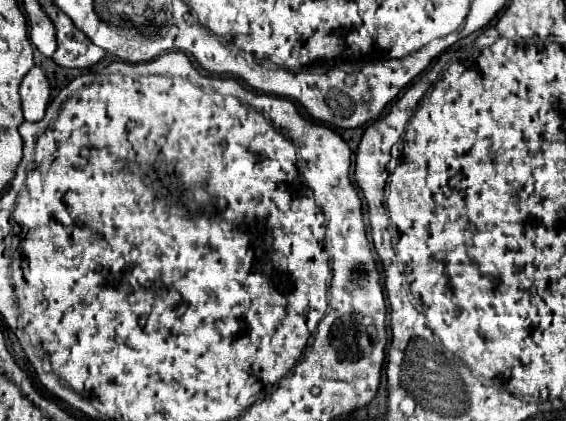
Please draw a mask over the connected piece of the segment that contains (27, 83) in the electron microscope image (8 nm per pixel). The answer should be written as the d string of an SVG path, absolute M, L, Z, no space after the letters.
M39 66L31 68L31 72L23 78L19 86L19 96L21 96L23 118L27 122L41 120L49 100L49 82Z

